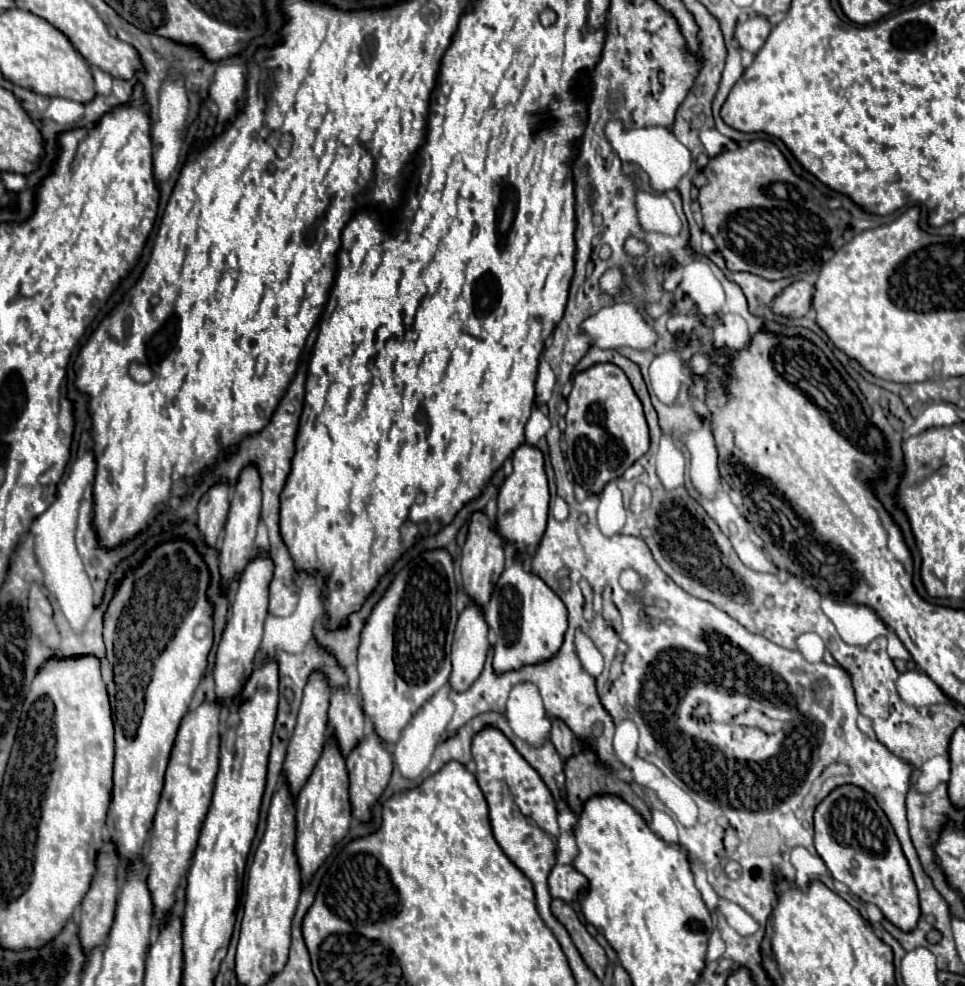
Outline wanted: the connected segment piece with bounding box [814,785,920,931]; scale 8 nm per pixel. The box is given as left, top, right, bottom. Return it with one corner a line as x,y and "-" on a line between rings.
840,785
818,803
814,811
814,847
832,877
848,885
862,901
876,903
884,917
904,931
916,927
920,905
908,859
886,813
868,791
856,785

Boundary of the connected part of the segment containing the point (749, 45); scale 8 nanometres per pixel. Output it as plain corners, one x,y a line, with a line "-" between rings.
760,15
748,17
744,23
736,25
736,41
742,49
750,53
758,53
766,37
770,35
770,29
772,25
768,23
766,17
760,17

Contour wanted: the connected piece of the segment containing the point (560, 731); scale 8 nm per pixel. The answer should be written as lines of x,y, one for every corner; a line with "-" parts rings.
562,721
552,723
552,743
564,761
574,755
574,735

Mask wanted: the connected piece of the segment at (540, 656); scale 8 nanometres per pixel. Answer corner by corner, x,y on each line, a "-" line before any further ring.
514,559
514,565
504,569
500,581
496,583
496,593
492,593
492,601
484,611
484,619
490,631
496,633
492,659
496,675
550,661
560,651
568,629
564,603
548,585
544,585
540,577
524,571
520,559

